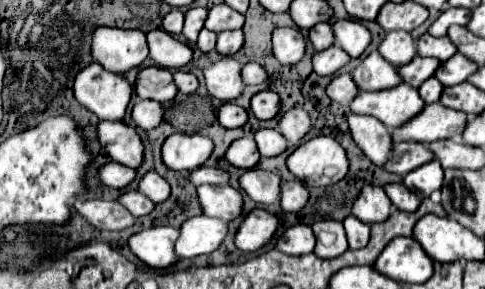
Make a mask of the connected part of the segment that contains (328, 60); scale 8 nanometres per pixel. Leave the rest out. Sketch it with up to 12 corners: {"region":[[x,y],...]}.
{"region":[[336,44],[314,52],[312,66],[318,76],[330,76],[350,62]]}

